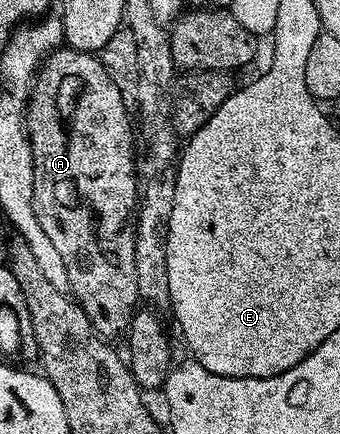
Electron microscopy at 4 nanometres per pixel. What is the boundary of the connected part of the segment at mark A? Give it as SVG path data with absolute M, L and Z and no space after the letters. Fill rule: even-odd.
M60 46L43 61L25 113L35 167L33 214L57 254L61 254L71 283L70 295L87 315L91 327L104 338L128 331L139 300L135 234L129 227L137 208L137 152L131 149L131 120L127 117L127 108L128 101L123 100L117 86L113 86L113 78L109 78L98 55Z

